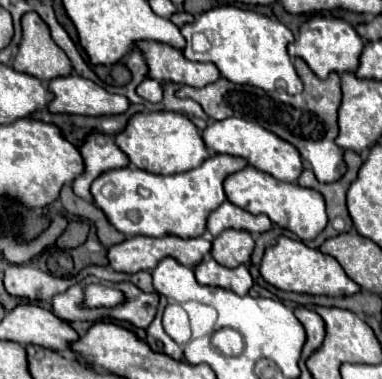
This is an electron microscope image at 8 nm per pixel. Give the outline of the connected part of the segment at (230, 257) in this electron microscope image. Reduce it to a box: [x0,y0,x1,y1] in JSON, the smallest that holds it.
[211,230,253,268]

